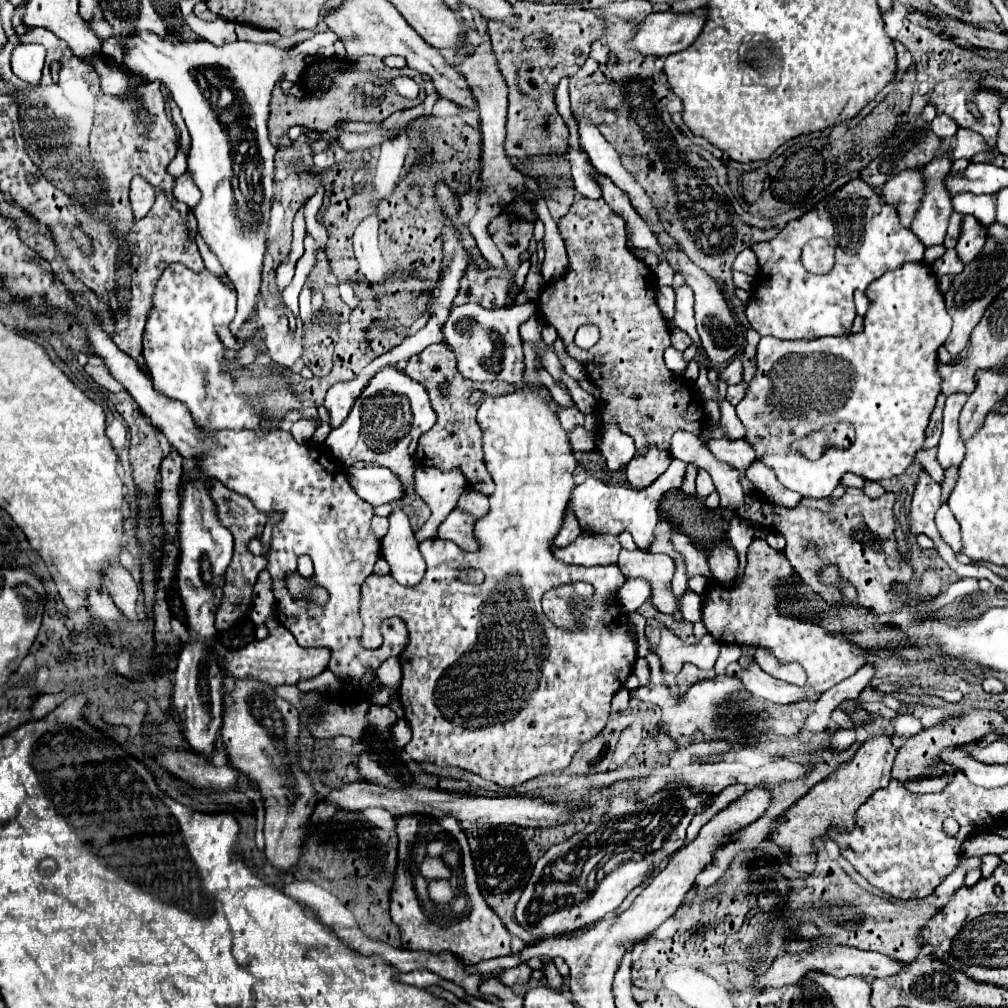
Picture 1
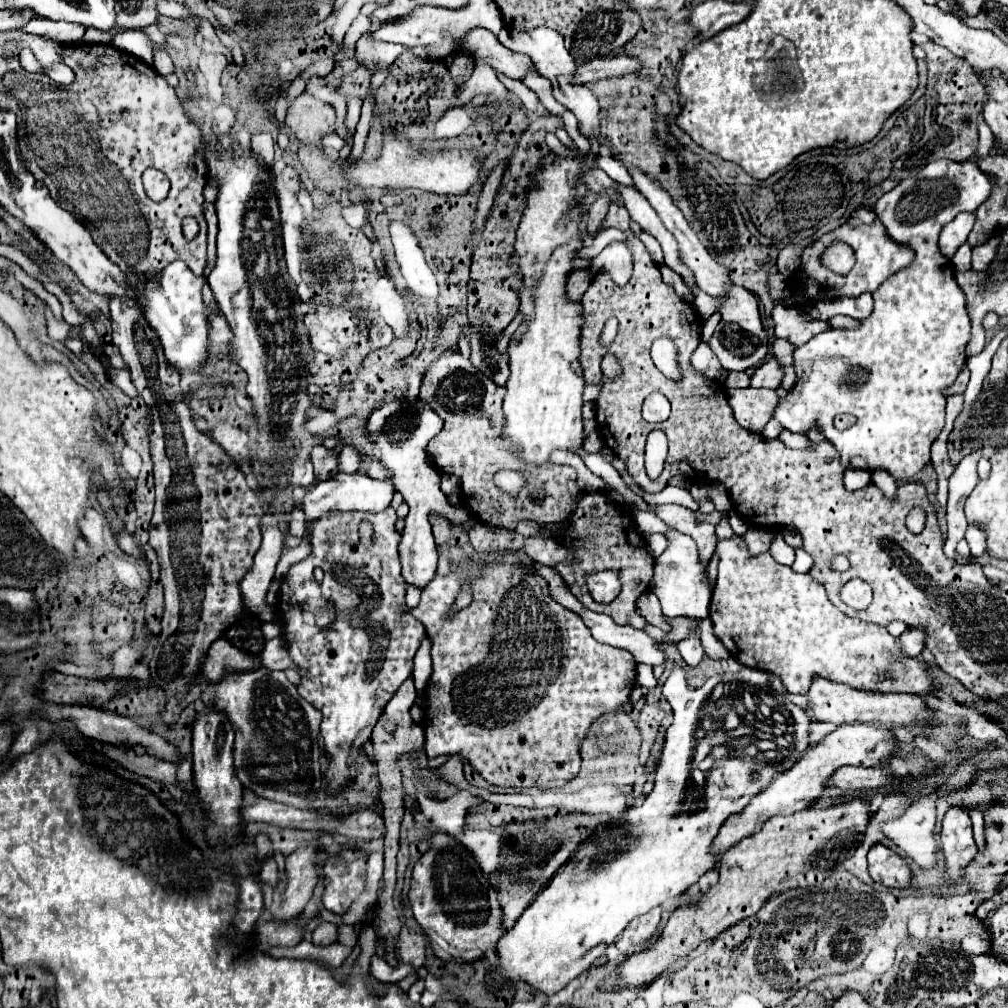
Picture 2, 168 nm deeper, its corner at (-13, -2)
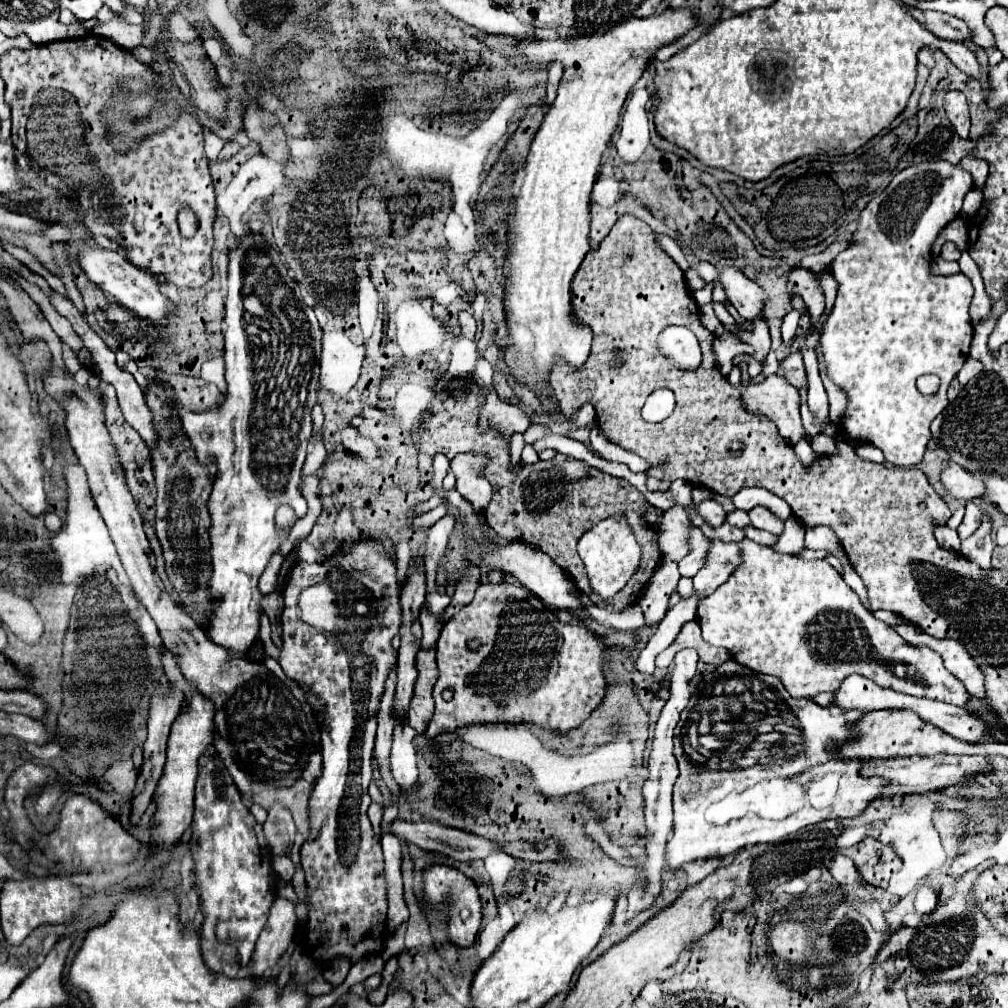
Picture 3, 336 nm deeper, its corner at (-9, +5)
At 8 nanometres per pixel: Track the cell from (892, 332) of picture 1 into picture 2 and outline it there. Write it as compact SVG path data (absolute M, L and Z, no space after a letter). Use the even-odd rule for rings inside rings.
M935 160L917 176L901 180L891 192L883 194L873 212L885 226L889 238L907 244L915 252L915 260L893 274L873 292L873 312L865 324L845 330L829 328L795 350L797 384L779 400L775 418L791 432L807 434L813 422L821 424L827 440L841 452L845 468L885 468L893 478L911 478L929 464L929 448L945 426L943 388L951 386L967 364L965 346L971 338L971 320L963 290L953 280L953 262L939 252L937 240L941 228L961 212L975 212L991 194L993 180L983 174L975 162ZM837 414L853 414L857 422L847 430L837 430L833 418Z

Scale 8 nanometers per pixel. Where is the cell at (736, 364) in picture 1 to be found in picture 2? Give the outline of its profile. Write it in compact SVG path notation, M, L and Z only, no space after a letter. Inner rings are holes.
M773 358L769 362L765 362L763 366L755 368L753 376L751 376L751 386L753 388L773 388L777 390L781 386L781 380L783 380L783 368L781 364Z

